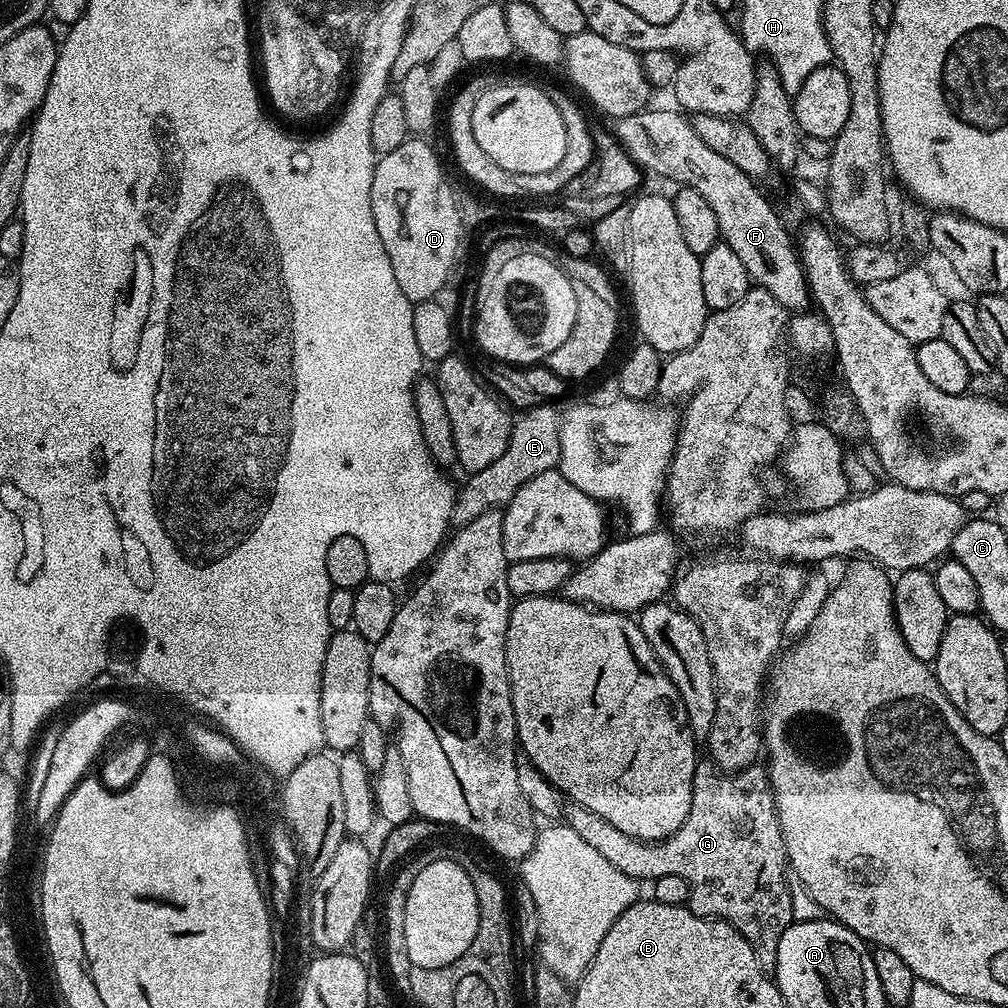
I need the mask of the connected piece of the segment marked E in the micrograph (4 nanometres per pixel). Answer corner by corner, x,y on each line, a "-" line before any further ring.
541,406
538,408
530,408
519,413
520,417
515,417
512,425
512,433
510,434
510,442
506,446
506,450
502,450
502,458
490,462
490,466
486,466
486,470
478,470
471,473
467,477
468,481
464,485
459,485
456,492
456,501
452,507
452,524
459,526
466,522
474,522
474,518
478,518
478,514
486,514
486,510
491,508
503,509
514,498
514,494
518,494
518,490
526,482
530,482
530,478
538,478
538,474
543,472
551,472
560,463
560,421
561,413
555,412
555,407

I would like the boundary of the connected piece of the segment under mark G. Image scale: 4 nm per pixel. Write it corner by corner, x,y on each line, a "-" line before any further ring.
711,762
696,765
686,822
664,840
642,842
622,834
602,814
581,804
565,803
563,819
606,862
621,866
620,848
636,848
636,860
644,868
676,872
688,883
686,907
705,918
725,920
750,942
762,970
776,971
778,942
792,923
790,890
786,879
788,855
776,817
776,798
764,766
725,774

